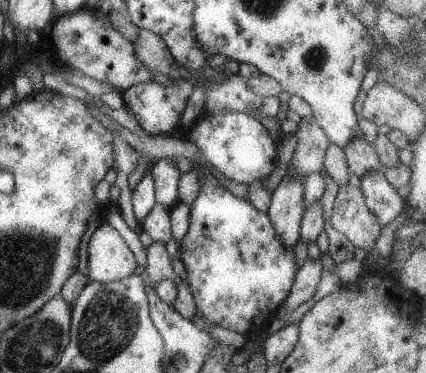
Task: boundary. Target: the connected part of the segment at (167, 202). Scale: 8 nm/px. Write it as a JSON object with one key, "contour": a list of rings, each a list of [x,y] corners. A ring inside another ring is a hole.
{"contour":[[[164,157],[155,163],[148,172],[153,176],[155,182],[157,203],[172,209],[177,201],[180,200],[177,190],[180,177],[183,174],[178,169],[178,166],[176,166],[176,161],[172,157]]]}

